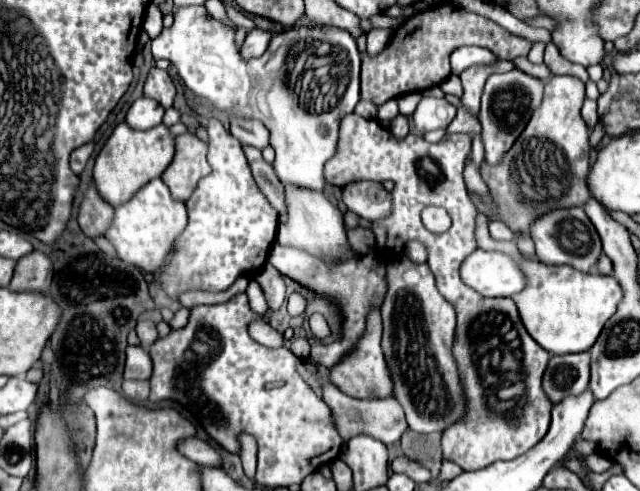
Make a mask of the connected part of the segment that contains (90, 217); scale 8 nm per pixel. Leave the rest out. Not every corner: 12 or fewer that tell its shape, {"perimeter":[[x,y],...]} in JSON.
{"perimeter":[[95,185],[79,207],[79,227],[95,239],[113,221],[113,207]]}

